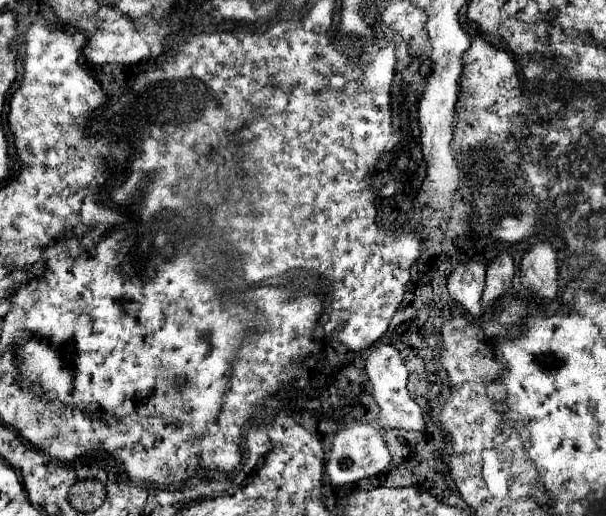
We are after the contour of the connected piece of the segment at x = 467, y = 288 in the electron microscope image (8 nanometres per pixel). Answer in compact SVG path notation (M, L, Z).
M465 261L459 263L447 279L447 289L451 297L461 303L473 317L483 313L481 295L485 287L485 263L483 261Z

